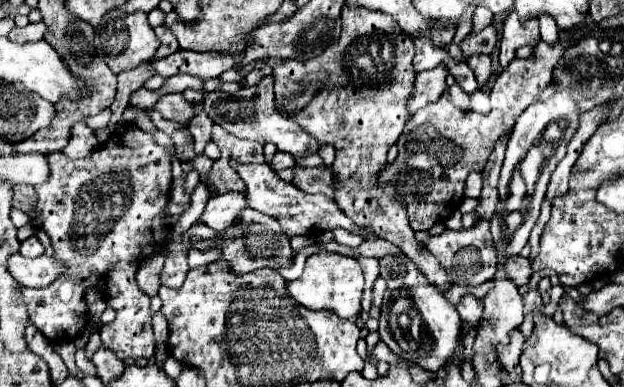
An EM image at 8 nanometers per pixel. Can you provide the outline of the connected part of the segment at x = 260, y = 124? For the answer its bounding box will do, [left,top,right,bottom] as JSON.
[204,77,320,159]

